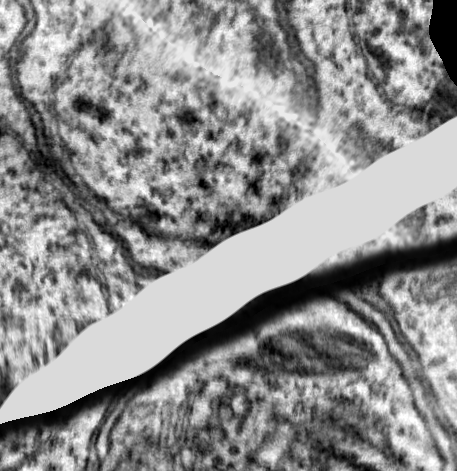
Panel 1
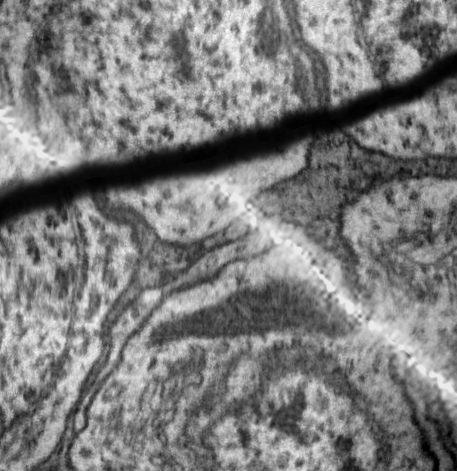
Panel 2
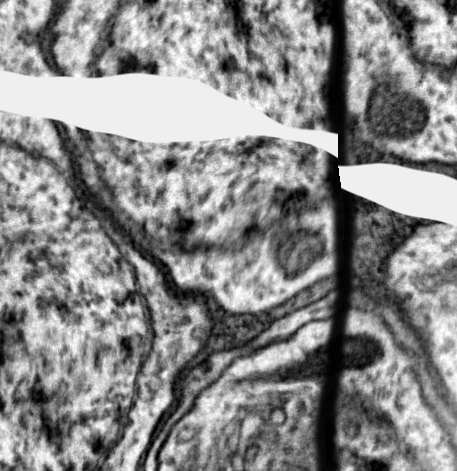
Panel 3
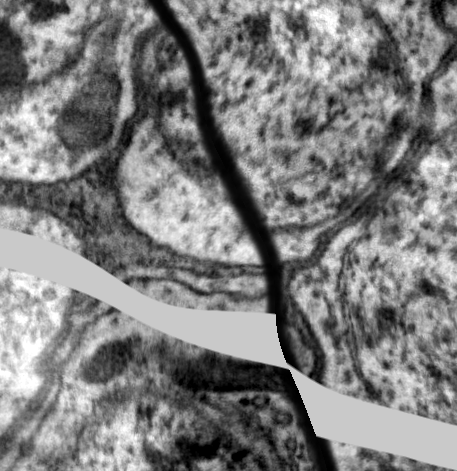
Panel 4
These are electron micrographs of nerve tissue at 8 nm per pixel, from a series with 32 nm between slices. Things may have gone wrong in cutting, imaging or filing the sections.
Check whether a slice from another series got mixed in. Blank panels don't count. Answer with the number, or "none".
none

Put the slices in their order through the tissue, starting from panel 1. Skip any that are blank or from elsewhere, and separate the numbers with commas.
1, 3, 2, 4

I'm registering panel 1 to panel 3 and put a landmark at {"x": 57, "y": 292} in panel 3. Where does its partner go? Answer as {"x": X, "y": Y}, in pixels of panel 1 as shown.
{"x": 12, "y": 270}

